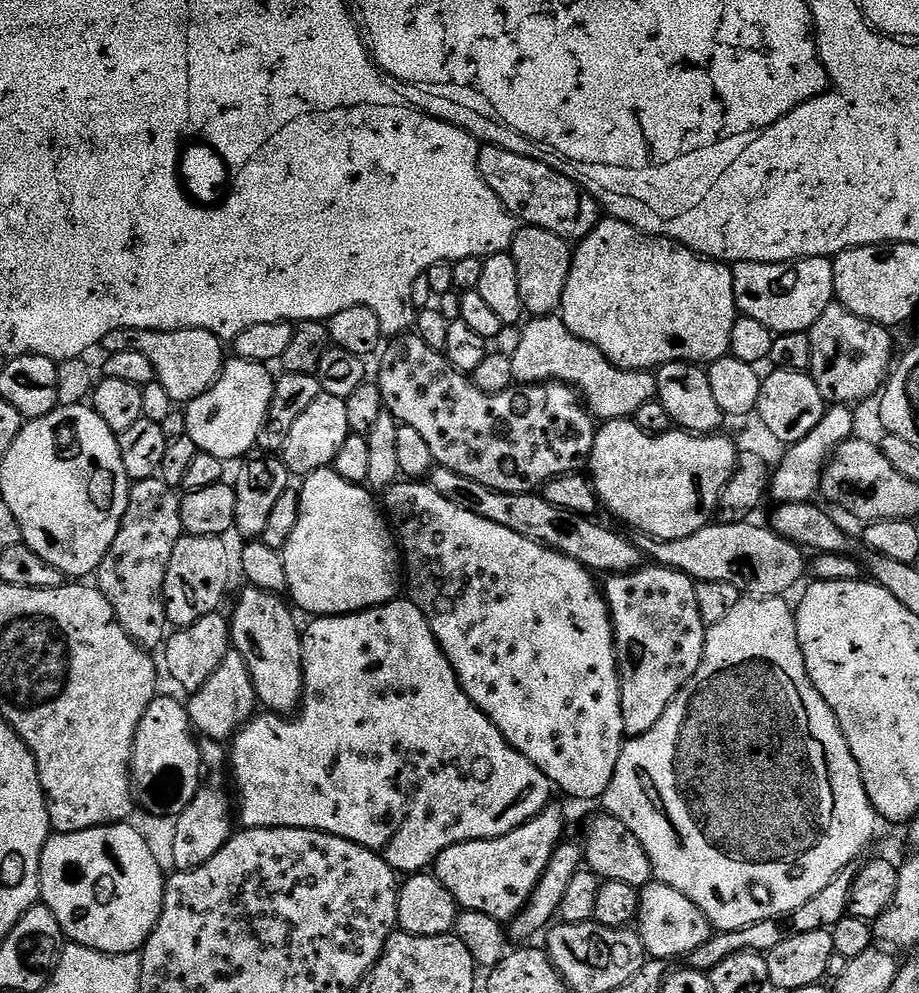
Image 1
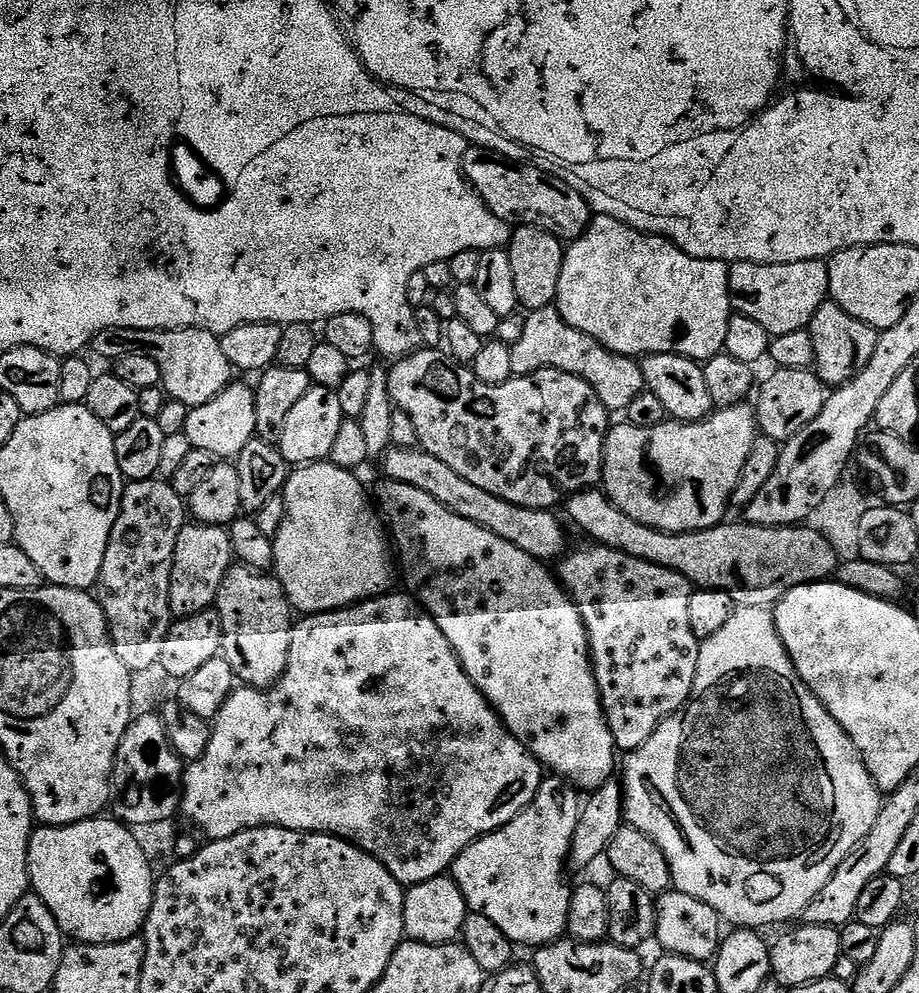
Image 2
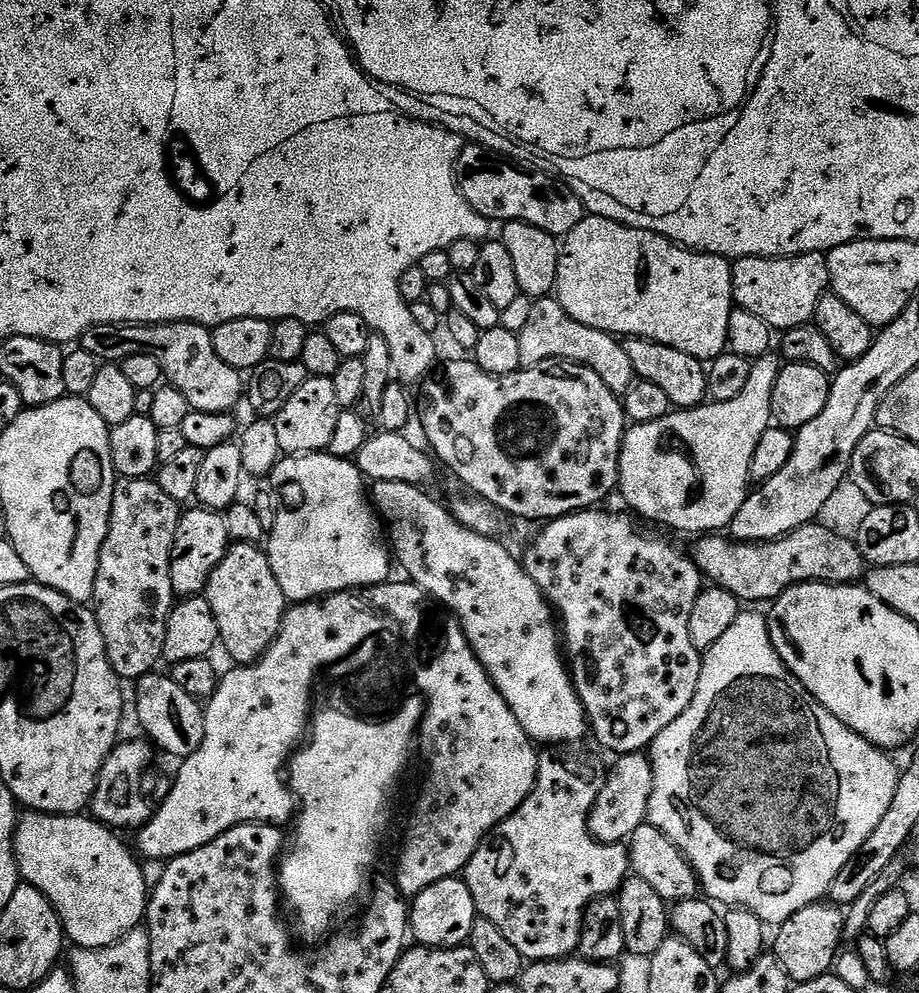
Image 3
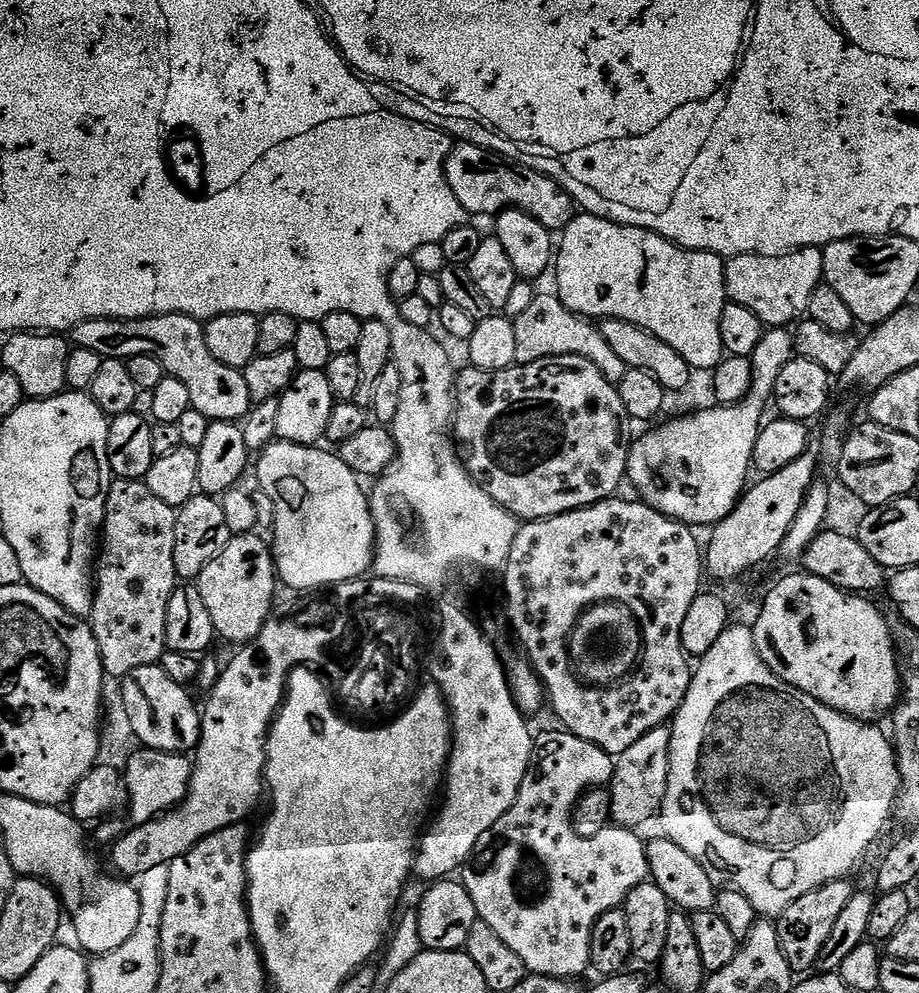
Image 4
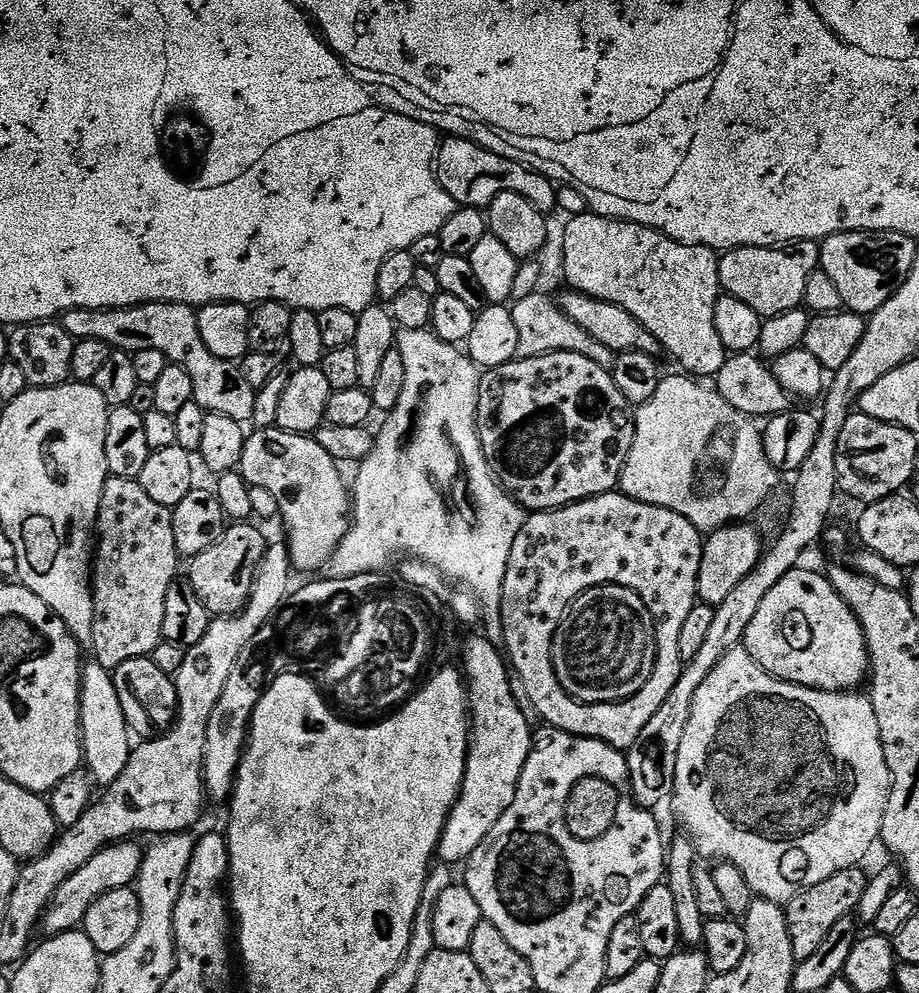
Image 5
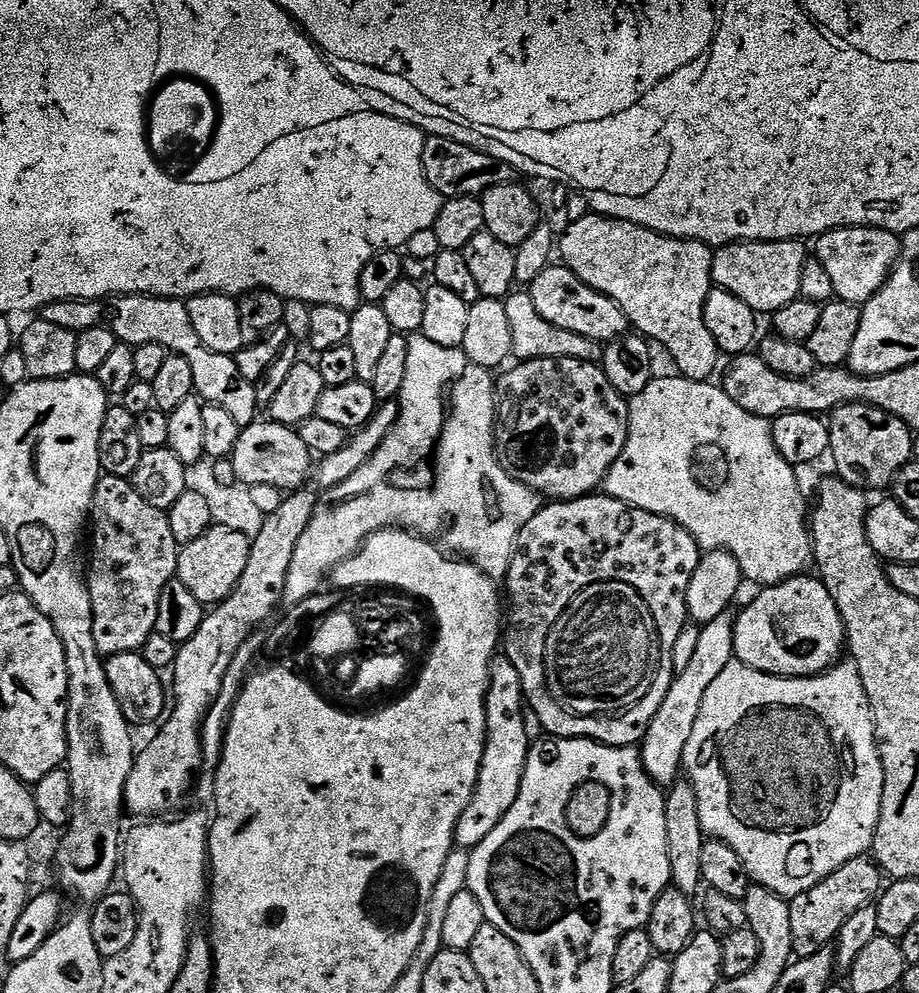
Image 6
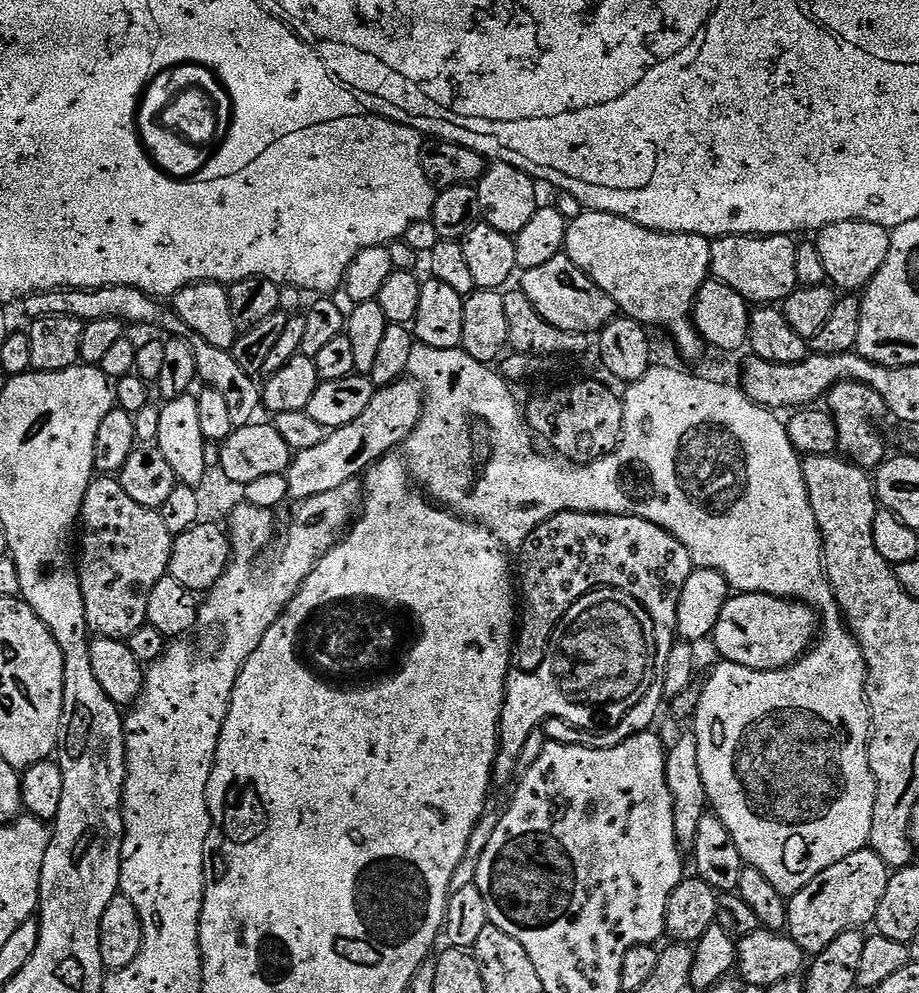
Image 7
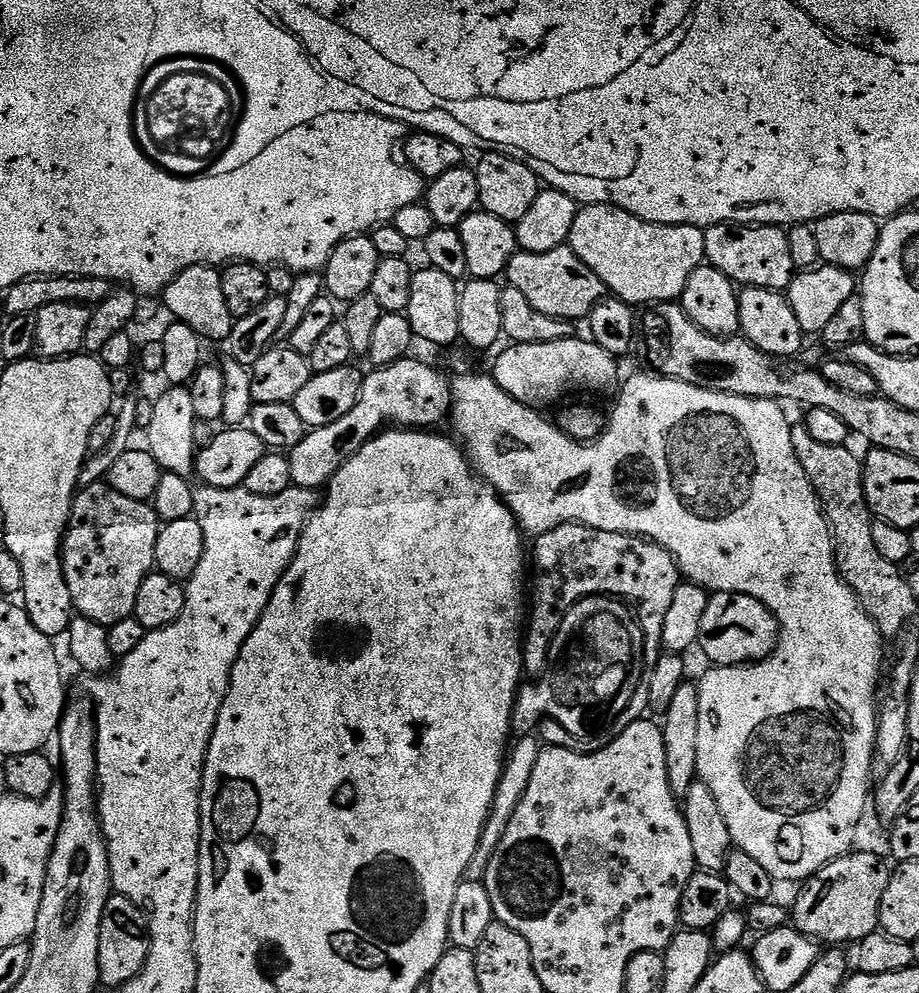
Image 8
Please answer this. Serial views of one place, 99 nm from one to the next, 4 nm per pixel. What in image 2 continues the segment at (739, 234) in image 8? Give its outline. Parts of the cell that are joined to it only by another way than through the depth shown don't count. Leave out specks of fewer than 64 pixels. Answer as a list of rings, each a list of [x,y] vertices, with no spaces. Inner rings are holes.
[[[822,260],[806,262],[790,262],[789,264],[759,264],[758,262],[738,262],[728,270],[728,289],[732,295],[732,307],[746,318],[754,318],[762,326],[766,326],[769,336],[791,334],[794,330],[802,330],[811,324],[814,314],[829,299],[828,266]]]

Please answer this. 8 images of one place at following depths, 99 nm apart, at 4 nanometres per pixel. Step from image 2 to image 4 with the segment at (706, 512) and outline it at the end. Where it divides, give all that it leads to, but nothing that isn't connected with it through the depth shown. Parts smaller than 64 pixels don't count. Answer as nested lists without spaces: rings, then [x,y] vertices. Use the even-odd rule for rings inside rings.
[[[787,327],[768,328],[762,334],[762,342],[758,342],[758,350],[750,358],[752,361],[752,381],[746,398],[739,404],[727,406],[711,406],[696,412],[693,416],[684,416],[681,420],[672,420],[645,436],[640,436],[631,441],[628,450],[628,474],[627,483],[633,484],[640,493],[639,499],[649,504],[654,510],[658,510],[672,517],[673,520],[681,520],[689,526],[696,524],[708,524],[715,526],[722,518],[726,518],[736,509],[736,501],[744,495],[746,485],[749,483],[748,472],[753,471],[752,455],[754,454],[754,442],[758,442],[758,434],[765,423],[764,404],[771,405],[776,395],[778,377],[782,375],[782,366],[790,362],[796,355],[794,338]],[[656,476],[660,476],[656,480]],[[748,480],[748,481],[747,481]],[[745,483],[745,484],[744,484]],[[661,488],[664,493],[659,496],[656,491]]]

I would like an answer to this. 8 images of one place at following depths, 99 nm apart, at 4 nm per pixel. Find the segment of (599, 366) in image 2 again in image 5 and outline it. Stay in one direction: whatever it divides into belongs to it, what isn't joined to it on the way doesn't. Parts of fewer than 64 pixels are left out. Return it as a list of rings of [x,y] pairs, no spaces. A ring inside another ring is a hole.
[[[537,290],[534,294],[530,294],[530,298],[515,301],[511,305],[511,309],[514,314],[514,327],[518,330],[516,354],[519,359],[545,356],[551,352],[573,352],[598,362],[598,366],[603,368],[610,370],[614,366],[617,353],[602,346],[602,342],[590,338],[590,334],[586,334],[586,330],[582,330],[582,326],[578,326],[578,322],[570,322],[570,318],[566,318],[557,301],[553,297],[551,300],[550,297],[543,296],[543,291]]]

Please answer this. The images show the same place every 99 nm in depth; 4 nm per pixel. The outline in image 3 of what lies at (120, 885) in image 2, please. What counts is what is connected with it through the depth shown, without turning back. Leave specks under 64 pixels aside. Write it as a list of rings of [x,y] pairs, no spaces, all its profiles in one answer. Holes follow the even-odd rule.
[[[25,811],[16,821],[16,841],[14,850],[16,851],[16,868],[20,872],[20,879],[25,884],[34,886],[43,894],[45,898],[54,906],[54,910],[60,919],[60,925],[64,928],[65,937],[69,941],[73,940],[76,948],[105,948],[111,944],[117,944],[130,930],[141,927],[145,923],[146,913],[148,911],[148,898],[150,895],[150,886],[144,877],[144,870],[141,861],[119,840],[117,833],[108,825],[100,823],[95,818],[89,818],[84,814],[74,816],[51,816],[49,812]]]

